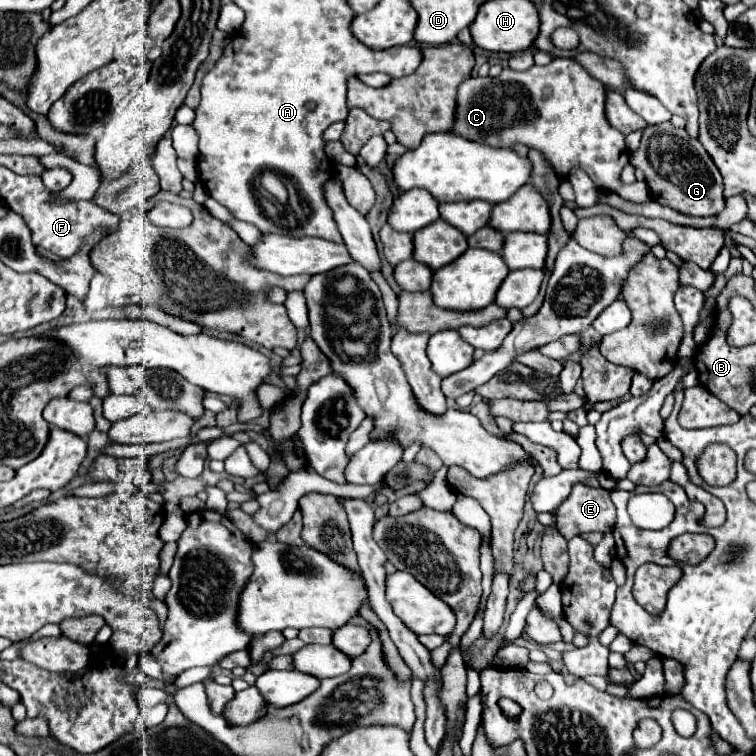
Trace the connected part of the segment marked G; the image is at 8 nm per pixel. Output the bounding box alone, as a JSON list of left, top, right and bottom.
[630,121,724,217]

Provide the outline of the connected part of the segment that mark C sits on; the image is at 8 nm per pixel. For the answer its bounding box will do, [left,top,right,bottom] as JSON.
[448,59,650,201]

